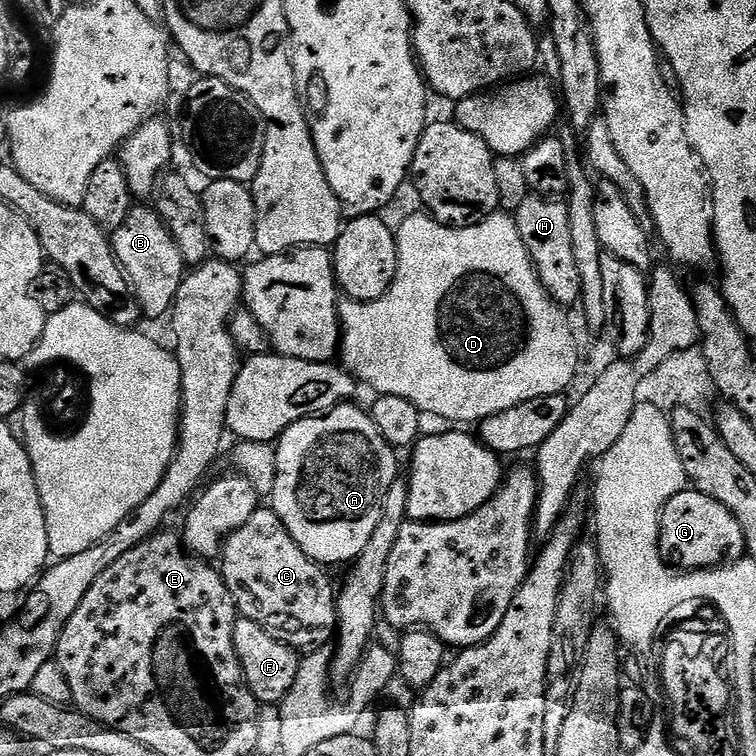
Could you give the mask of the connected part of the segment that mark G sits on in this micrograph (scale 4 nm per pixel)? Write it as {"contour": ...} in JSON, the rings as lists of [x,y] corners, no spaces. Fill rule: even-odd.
{"contour":[[[693,488],[679,492],[663,508],[659,546],[665,563],[685,571],[719,567],[743,559],[747,553],[742,526],[730,510]]]}

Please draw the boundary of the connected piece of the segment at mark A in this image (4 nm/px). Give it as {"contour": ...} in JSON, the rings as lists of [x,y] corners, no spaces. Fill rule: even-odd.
{"contour":[[[345,402],[339,404],[336,408],[331,408],[323,416],[302,418],[288,427],[280,435],[279,440],[275,441],[276,457],[278,458],[278,478],[274,482],[274,490],[270,497],[270,507],[273,512],[278,514],[278,518],[286,526],[286,530],[294,538],[294,542],[298,542],[300,549],[321,566],[344,563],[344,565],[347,565],[349,562],[355,561],[356,557],[362,554],[362,550],[366,550],[366,542],[370,542],[370,534],[374,534],[374,530],[382,518],[382,502],[386,498],[386,490],[390,490],[390,486],[398,479],[398,472],[396,472],[397,453],[388,445],[386,438],[382,438],[378,426],[374,426],[371,415],[365,409],[363,412],[362,409],[355,408],[354,405],[355,403]]]}

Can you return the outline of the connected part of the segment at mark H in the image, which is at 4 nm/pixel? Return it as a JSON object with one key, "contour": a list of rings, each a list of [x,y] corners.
{"contour":[[[530,194],[526,198],[526,202],[522,202],[522,206],[518,206],[514,219],[518,226],[518,234],[522,234],[522,242],[530,254],[532,265],[536,267],[536,273],[545,290],[561,306],[569,306],[568,304],[579,305],[580,295],[582,294],[582,274],[578,274],[578,261],[574,258],[574,246],[570,239],[570,214],[568,213],[567,203],[556,198]]]}

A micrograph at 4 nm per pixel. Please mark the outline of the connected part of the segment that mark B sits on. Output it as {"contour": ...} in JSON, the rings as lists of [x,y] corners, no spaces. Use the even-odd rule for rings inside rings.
{"contour":[[[133,206],[122,225],[111,233],[110,239],[116,261],[128,277],[141,313],[152,320],[159,316],[167,317],[176,303],[176,295],[186,275],[186,265],[182,262],[182,254],[178,254],[178,246],[174,246],[174,238],[164,225],[160,213],[152,206]]]}

